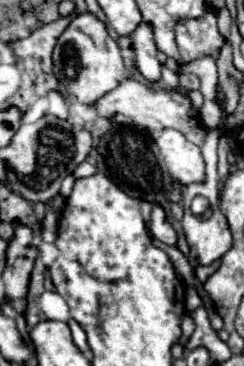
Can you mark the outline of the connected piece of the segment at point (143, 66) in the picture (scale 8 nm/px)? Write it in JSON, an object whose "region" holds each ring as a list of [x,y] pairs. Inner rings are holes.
{"region":[[[142,21],[134,33],[130,35],[132,39],[132,49],[136,53],[136,67],[138,71],[144,75],[144,79],[148,79],[150,83],[160,79],[160,63],[156,59],[156,45],[154,45],[154,33],[150,23]]]}

